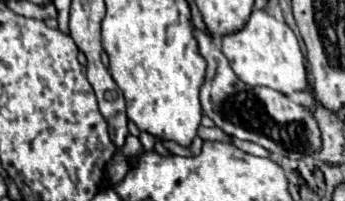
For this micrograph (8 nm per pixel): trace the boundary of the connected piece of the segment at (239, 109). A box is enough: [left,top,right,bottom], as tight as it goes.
[195,30,321,160]

